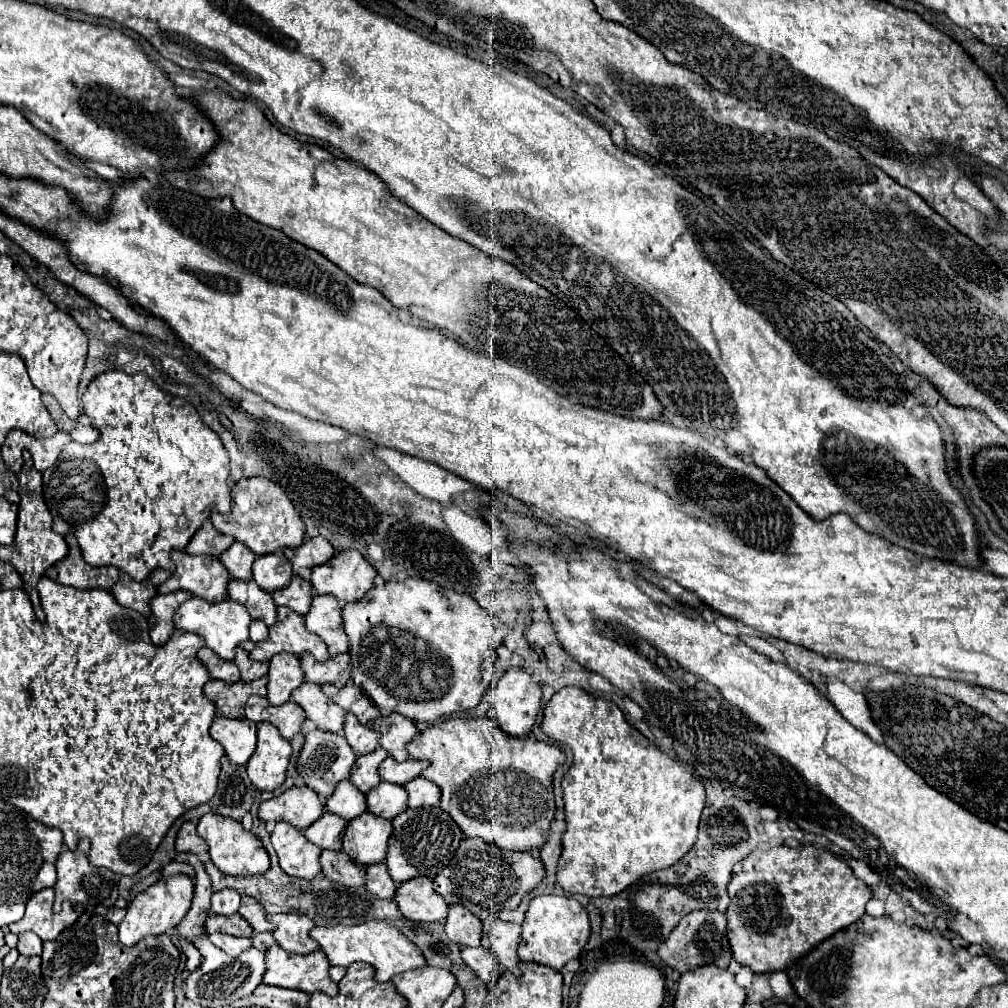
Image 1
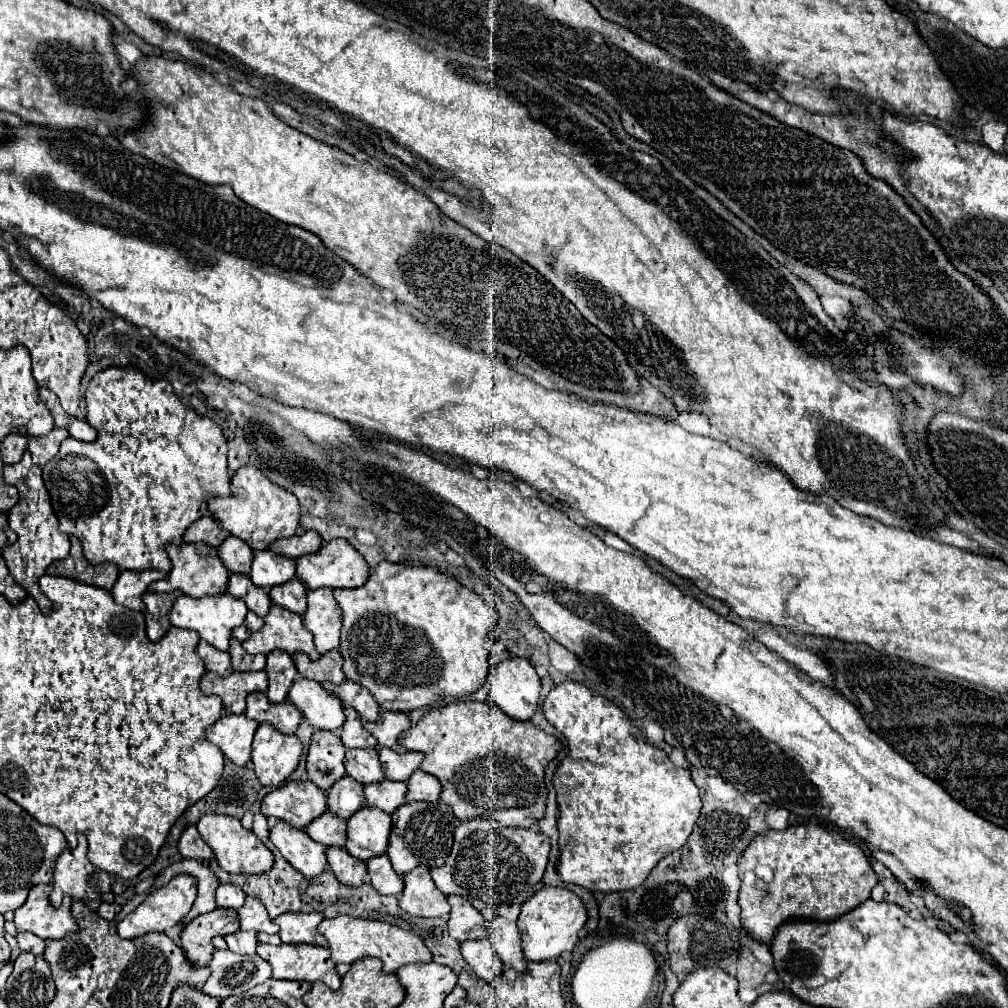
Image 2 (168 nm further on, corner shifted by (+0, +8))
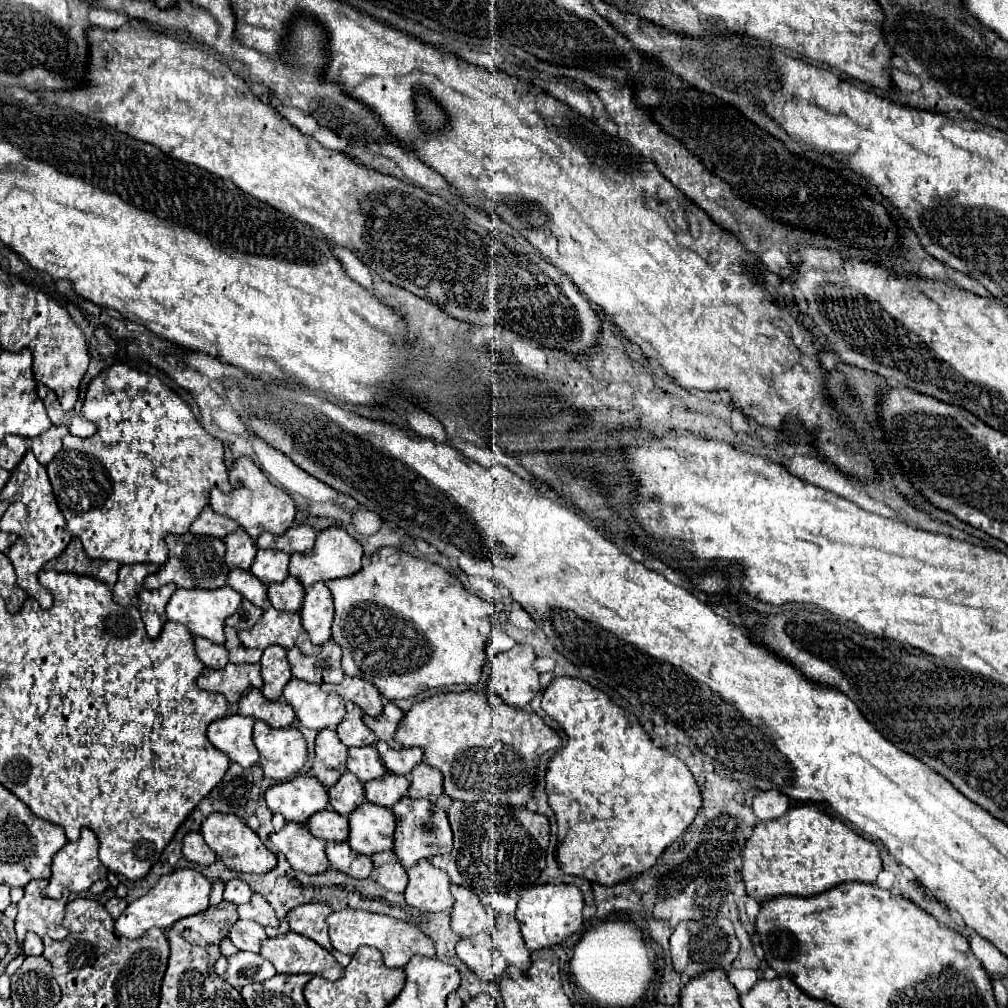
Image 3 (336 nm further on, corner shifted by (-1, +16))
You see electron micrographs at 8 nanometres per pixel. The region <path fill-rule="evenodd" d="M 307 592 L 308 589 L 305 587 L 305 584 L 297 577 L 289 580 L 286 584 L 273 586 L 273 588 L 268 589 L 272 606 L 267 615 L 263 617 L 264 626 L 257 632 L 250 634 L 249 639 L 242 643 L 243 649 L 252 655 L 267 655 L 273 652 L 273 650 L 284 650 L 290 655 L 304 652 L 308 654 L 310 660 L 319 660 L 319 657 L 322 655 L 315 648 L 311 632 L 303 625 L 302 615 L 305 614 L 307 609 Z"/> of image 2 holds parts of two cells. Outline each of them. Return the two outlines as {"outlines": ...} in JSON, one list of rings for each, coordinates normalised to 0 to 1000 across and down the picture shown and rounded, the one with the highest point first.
{"outlines":[[[[291,573],[279,581],[271,581],[266,584],[267,594],[270,600],[279,601],[288,607],[301,610],[305,604],[306,584],[297,573]]],[[[270,600],[261,616],[262,621],[240,638],[245,648],[265,650],[271,645],[282,645],[291,650],[302,647],[311,656],[319,651],[313,643],[309,627],[301,620],[300,610]]]]}

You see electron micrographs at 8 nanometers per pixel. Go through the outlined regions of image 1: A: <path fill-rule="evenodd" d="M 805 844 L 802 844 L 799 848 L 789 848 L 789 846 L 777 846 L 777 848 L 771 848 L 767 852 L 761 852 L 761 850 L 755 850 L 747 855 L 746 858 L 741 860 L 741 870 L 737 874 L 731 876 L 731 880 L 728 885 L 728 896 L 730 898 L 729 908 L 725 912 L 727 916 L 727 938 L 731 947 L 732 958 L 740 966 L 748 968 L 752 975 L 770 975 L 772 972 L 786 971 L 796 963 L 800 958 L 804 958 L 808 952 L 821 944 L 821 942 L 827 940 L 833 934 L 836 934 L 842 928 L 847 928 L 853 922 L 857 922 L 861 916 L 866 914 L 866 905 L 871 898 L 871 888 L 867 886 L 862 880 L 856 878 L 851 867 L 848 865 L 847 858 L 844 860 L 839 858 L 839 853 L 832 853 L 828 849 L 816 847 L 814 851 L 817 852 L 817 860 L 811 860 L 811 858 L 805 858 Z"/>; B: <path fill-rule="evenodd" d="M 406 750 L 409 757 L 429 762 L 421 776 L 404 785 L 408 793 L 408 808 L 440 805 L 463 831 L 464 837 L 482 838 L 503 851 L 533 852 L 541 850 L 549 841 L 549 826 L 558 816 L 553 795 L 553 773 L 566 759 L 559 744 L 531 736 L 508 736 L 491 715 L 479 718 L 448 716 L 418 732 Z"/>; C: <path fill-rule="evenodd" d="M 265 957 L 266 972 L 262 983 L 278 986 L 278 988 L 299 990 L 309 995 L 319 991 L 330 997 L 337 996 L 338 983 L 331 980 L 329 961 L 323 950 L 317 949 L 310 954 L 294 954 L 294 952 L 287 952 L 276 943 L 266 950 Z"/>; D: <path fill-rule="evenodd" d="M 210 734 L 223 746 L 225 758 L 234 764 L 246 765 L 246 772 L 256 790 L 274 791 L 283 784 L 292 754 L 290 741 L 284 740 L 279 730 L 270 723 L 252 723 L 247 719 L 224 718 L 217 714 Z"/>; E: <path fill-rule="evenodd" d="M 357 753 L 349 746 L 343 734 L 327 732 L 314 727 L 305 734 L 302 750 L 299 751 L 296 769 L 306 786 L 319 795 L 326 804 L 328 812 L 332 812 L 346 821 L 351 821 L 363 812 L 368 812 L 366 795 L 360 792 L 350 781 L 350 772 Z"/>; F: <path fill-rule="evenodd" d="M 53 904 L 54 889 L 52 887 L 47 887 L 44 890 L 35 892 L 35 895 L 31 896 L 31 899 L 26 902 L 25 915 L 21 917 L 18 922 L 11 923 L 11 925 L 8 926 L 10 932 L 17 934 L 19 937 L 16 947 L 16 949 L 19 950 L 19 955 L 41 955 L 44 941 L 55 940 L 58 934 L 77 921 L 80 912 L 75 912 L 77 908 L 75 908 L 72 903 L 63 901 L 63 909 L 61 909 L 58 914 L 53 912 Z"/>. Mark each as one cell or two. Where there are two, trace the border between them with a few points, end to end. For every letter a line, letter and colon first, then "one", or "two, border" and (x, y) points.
A: one
B: two, border (421, 776), (429, 779), (439, 788), (440, 804)
C: one
D: two, border (257, 723), (255, 747), (246, 764)
E: two, border (349, 780), (342, 780), (325, 800), (325, 803)
F: two, border (17, 934), (20, 931), (30, 930), (44, 940)

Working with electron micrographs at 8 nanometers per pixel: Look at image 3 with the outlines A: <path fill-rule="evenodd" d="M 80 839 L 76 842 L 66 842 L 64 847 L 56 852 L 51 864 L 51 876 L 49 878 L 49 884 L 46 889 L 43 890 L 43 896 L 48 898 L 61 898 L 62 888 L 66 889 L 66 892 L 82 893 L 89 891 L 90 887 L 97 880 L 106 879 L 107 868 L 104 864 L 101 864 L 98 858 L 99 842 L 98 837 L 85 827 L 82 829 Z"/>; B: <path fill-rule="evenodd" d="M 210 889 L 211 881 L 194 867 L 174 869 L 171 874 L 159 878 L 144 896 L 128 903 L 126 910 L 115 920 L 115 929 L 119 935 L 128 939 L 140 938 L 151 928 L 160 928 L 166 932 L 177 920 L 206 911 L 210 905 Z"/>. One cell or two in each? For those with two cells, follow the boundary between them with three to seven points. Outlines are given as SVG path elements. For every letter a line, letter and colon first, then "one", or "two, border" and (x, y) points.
A: one
B: one

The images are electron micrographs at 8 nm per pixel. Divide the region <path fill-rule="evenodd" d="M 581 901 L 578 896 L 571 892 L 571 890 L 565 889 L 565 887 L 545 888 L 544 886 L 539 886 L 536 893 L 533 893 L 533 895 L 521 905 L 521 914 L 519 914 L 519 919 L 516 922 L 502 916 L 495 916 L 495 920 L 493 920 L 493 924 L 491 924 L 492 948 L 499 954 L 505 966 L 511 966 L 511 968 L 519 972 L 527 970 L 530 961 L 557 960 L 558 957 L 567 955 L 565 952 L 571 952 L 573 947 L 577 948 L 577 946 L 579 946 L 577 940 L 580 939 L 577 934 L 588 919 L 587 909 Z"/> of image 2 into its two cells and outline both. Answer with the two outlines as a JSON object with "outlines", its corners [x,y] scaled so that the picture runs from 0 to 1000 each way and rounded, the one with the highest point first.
{"outlines":[[[[535,879],[532,886],[517,898],[517,907],[512,914],[517,931],[519,947],[526,953],[553,952],[556,948],[563,947],[574,937],[573,925],[578,921],[583,912],[582,902],[577,893],[566,883],[556,881],[541,881]]],[[[491,909],[487,917],[487,938],[495,946],[501,958],[519,964],[525,959],[517,938],[517,931],[512,915],[498,909]]]]}

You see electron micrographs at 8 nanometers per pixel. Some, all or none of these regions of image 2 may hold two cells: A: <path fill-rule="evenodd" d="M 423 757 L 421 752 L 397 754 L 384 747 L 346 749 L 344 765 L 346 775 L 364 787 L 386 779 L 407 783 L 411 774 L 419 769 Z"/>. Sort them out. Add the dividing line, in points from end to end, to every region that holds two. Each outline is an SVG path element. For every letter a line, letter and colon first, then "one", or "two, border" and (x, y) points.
A: two, border (378, 749), (377, 757), (380, 768), (386, 778)

